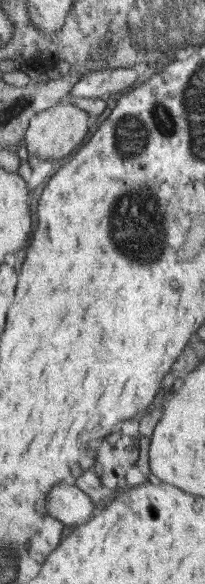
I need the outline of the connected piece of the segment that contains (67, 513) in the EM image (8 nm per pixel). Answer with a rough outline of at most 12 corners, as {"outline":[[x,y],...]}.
{"outline":[[59,483],[47,492],[47,514],[79,526],[95,503],[77,486]]}

